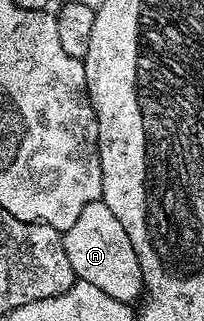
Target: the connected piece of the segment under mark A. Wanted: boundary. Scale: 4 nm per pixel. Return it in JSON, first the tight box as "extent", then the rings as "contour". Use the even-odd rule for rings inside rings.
{"extent":[62,199,142,303],"contour":[[[101,199],[88,203],[88,207],[80,211],[80,219],[62,233],[62,242],[77,280],[100,287],[100,291],[104,291],[104,295],[112,295],[112,299],[134,303],[141,298],[142,276],[132,239],[128,239],[128,231],[120,227],[120,219],[112,215],[111,209]]]}

